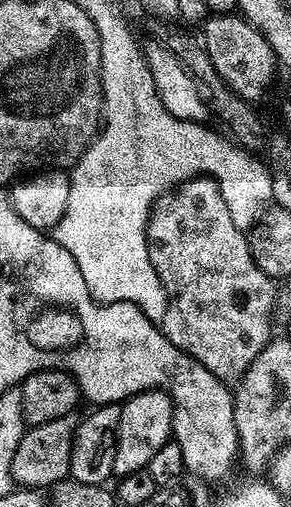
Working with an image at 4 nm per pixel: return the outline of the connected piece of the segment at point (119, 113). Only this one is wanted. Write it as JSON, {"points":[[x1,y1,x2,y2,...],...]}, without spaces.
{"points":[[149,66,143,70,143,80,139,82,137,88,139,88,137,94,103,94,101,129,91,139,90,144,87,145,87,149,84,150,79,161,70,167,69,177,71,183,69,184,69,204,65,204,65,216,61,216,61,220,55,226,53,237,57,244,61,244,61,248,65,248,65,252,69,252,69,256,73,256,73,260,77,260,77,268,81,268,81,276,87,282,89,292,96,302,100,304,109,302,132,302,137,308,141,308,141,312,150,322,159,324,162,323,165,312,167,311,167,293,157,276,157,272,153,268,153,264,149,260,149,248,147,247,147,223,151,220,153,207,156,203,168,192,174,191,177,187,184,185,194,178,213,178,218,186,218,190,221,192,222,199,225,200,226,207,229,209,229,216,232,217,234,226,238,230,246,231,255,223,255,219,258,218,259,213,271,202,271,181,269,180,269,172,267,171,266,165,260,159,258,162,255,159,258,157,254,153,239,149,233,141,228,140,222,133,219,133,220,135,214,134,209,128,210,125,174,118,162,106,158,92,154,88,153,76,151,75]]}

